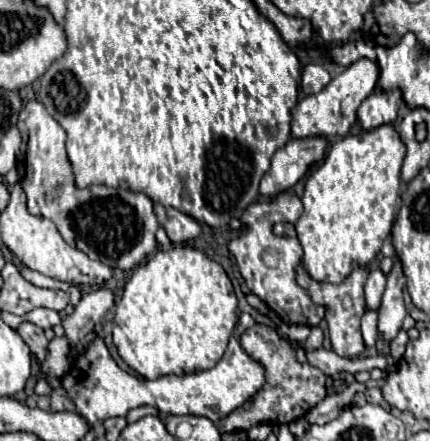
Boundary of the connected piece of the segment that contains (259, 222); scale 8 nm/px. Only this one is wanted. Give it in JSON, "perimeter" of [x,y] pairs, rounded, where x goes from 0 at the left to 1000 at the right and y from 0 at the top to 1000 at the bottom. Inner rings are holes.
{"perimeter":[[[649,438],[626,458],[588,460],[560,483],[556,501],[565,519],[551,537],[542,537],[528,560],[547,578],[556,615],[579,651],[612,687],[640,705],[658,732],[667,737],[742,737],[756,723],[760,701],[751,692],[733,692],[719,664],[691,646],[686,605],[700,596],[700,551],[691,537],[644,537],[635,528],[637,501],[691,501],[700,488],[700,451],[677,438]]]}

